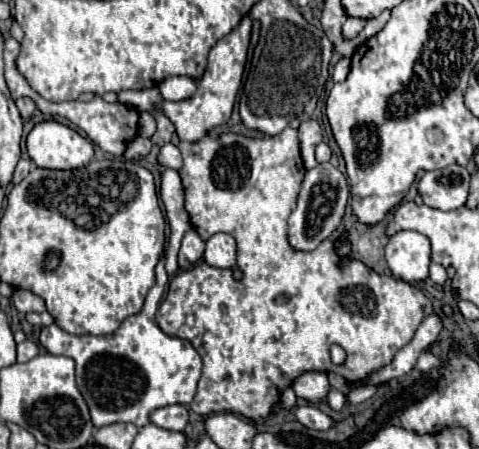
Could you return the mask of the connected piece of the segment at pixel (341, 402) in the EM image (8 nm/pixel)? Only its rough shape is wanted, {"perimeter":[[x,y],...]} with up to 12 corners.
{"perimeter":[[329,389],[325,403],[333,411],[345,407],[345,393]]}

